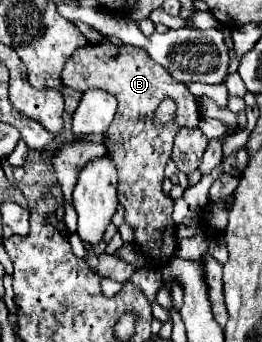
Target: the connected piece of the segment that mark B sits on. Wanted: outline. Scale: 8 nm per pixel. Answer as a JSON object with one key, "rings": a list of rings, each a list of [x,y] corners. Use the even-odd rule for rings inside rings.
{"rings":[[[84,45],[76,49],[62,69],[62,81],[66,87],[76,91],[104,89],[118,99],[118,111],[114,123],[104,133],[104,145],[108,149],[108,159],[116,163],[118,169],[118,189],[120,203],[124,207],[124,221],[134,229],[134,241],[154,265],[164,267],[176,251],[176,223],[172,221],[174,201],[162,191],[164,167],[172,155],[174,135],[180,127],[198,127],[200,111],[196,97],[186,89],[186,85],[174,81],[162,65],[152,61],[142,49],[130,45]],[[162,99],[174,99],[176,115],[174,121],[156,125],[154,113]]]}

